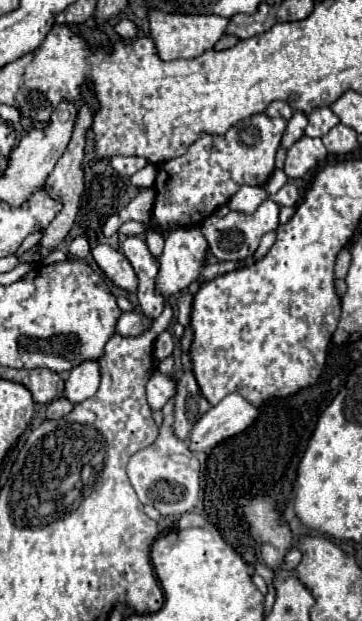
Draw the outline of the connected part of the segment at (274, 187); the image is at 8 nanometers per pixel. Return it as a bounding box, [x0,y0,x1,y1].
[265,169,287,193]

